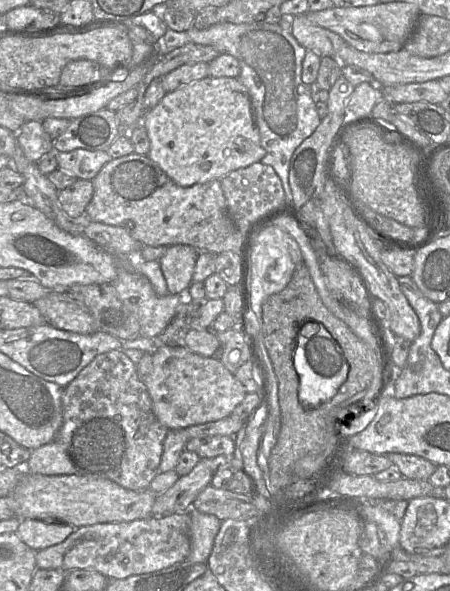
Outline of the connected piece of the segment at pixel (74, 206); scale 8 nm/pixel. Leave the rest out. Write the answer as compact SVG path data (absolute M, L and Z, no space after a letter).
M77 179L71 186L58 191L58 202L73 219L83 219L94 193L92 180Z

